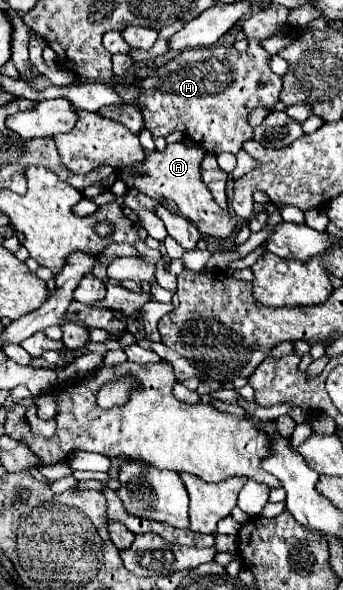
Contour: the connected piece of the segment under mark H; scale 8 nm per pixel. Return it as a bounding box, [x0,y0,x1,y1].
[135,39,281,155]

